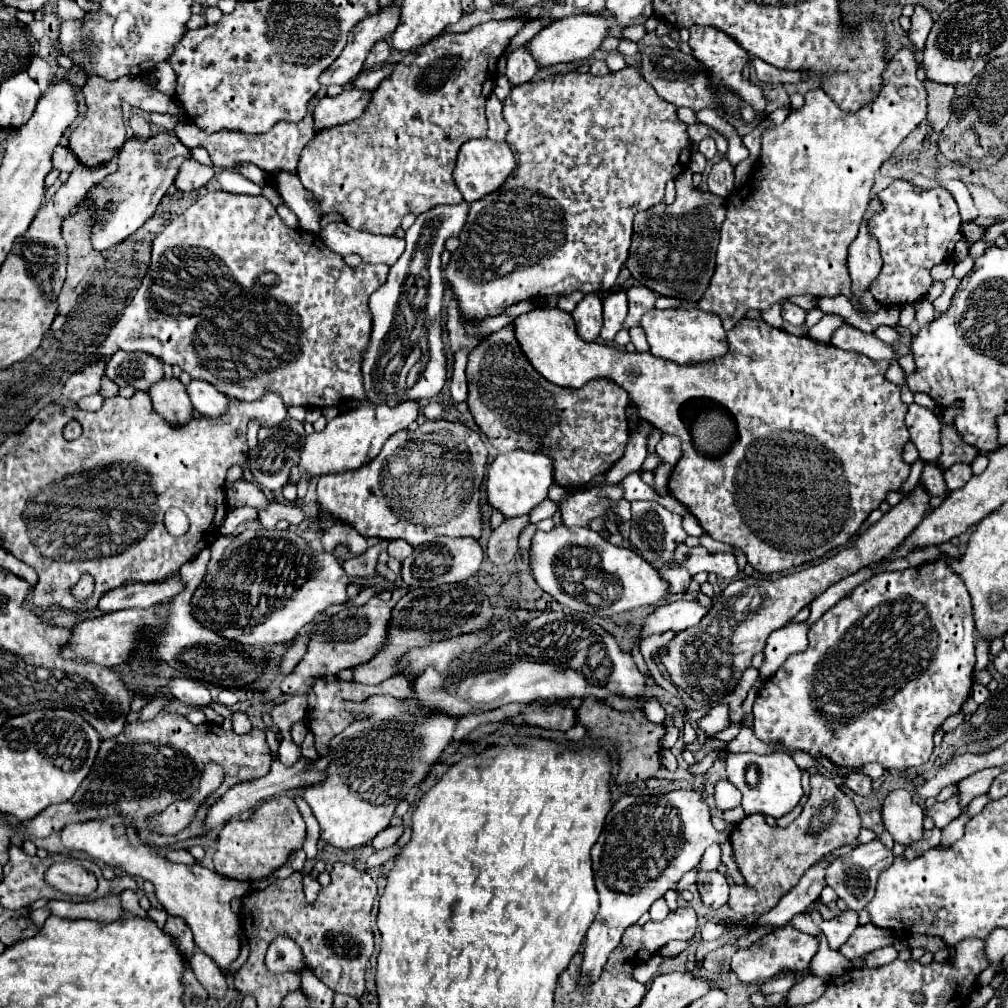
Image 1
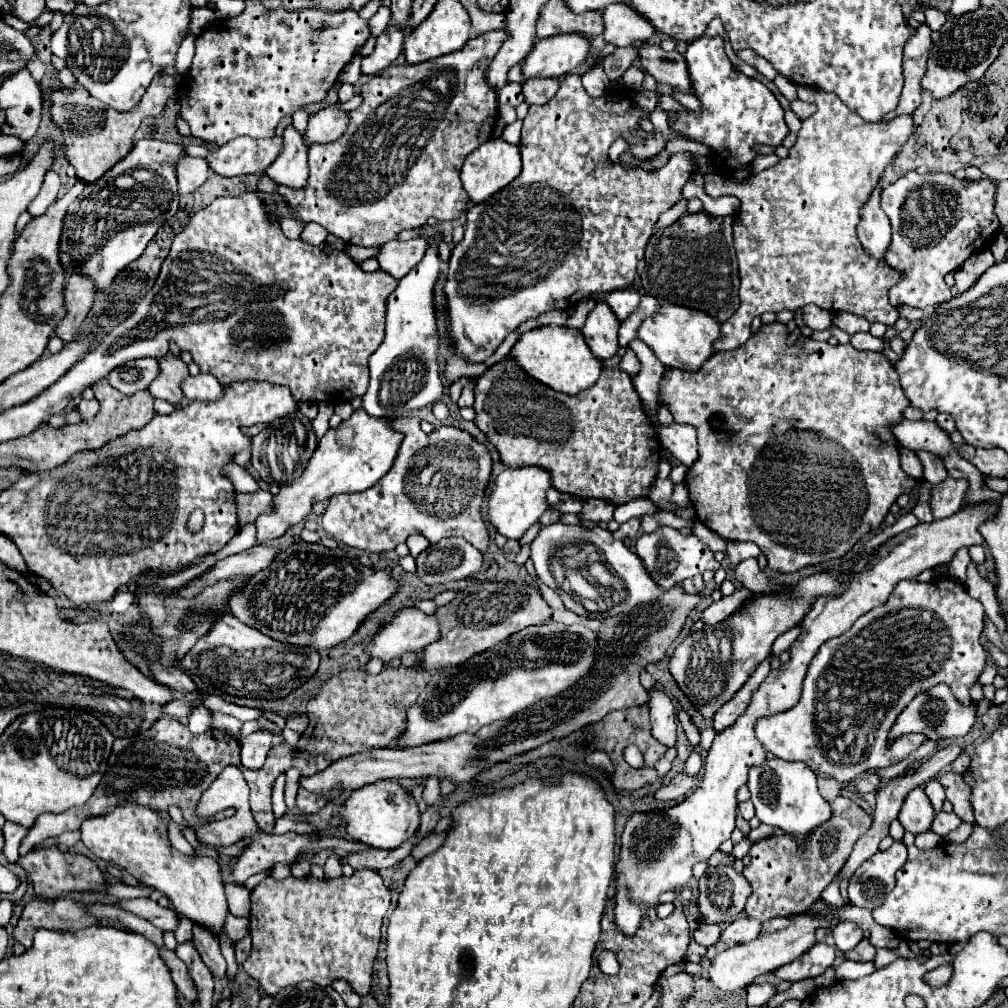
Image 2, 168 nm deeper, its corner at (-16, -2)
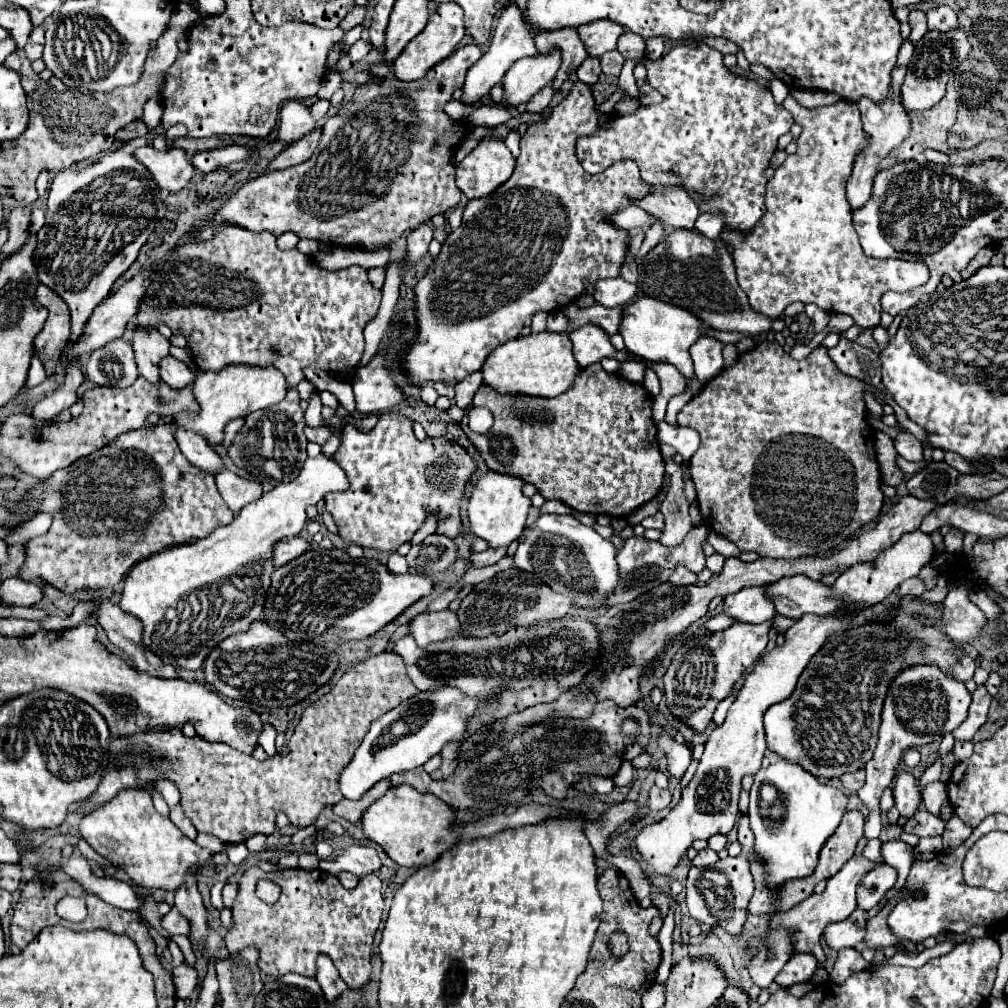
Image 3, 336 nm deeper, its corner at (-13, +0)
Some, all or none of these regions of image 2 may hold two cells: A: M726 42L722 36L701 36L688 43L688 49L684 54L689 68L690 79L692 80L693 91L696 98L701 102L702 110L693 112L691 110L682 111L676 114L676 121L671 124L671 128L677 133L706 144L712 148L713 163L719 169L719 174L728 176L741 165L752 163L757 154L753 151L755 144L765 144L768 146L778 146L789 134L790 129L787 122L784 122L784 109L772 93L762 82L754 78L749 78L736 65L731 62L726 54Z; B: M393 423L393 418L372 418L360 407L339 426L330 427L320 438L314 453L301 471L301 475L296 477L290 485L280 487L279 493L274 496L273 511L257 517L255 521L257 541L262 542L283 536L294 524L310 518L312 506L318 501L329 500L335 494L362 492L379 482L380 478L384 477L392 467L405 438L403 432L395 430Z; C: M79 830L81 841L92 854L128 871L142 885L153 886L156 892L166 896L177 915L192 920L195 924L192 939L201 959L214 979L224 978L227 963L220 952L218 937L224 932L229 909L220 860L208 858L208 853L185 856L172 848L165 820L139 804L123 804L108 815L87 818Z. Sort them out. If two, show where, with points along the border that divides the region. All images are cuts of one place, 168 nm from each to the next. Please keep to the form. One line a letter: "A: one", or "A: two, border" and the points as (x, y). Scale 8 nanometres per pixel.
A: one
B: one
C: two, border (195, 925), (198, 924), (205, 927), (217, 937)

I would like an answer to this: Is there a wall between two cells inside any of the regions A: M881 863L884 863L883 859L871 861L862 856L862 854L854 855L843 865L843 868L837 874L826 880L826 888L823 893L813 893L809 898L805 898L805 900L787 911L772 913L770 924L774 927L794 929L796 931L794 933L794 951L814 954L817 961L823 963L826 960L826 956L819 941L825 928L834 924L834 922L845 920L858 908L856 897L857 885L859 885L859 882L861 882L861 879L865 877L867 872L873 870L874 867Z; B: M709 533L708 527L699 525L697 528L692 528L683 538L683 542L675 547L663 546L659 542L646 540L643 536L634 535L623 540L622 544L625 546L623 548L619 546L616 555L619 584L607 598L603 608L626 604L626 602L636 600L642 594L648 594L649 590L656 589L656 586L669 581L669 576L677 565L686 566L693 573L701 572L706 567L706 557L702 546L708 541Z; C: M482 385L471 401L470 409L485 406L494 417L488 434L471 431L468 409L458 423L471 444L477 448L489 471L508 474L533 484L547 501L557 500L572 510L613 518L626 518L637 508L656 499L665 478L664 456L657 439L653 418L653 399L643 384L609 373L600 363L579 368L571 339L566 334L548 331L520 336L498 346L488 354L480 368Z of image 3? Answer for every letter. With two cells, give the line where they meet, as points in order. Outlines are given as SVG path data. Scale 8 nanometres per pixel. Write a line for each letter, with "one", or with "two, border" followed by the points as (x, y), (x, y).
A: one
B: one
C: two, border (582, 369), (566, 391), (562, 391), (552, 397), (502, 394), (488, 385), (482, 384)

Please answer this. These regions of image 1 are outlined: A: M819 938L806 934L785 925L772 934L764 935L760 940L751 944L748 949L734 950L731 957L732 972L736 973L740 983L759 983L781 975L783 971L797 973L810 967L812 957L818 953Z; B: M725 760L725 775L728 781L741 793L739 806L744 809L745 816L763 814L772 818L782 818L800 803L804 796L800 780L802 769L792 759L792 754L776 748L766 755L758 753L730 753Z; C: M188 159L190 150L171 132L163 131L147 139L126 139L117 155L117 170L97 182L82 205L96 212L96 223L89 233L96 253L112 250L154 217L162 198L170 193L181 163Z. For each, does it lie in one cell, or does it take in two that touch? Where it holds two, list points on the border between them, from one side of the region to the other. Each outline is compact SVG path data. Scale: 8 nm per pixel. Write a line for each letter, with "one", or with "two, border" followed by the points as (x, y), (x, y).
A: one
B: one
C: one

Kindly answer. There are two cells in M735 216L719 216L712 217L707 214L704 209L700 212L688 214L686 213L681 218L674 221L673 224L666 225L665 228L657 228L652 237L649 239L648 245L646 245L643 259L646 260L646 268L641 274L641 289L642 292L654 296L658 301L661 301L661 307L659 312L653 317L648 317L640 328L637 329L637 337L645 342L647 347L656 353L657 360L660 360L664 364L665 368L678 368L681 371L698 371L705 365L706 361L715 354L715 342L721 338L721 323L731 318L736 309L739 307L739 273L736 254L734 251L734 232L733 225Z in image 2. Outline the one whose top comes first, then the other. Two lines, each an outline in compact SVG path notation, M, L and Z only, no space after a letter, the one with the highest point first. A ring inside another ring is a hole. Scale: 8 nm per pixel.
M704 209L700 212L688 214L666 225L657 228L646 245L643 259L646 268L641 274L642 292L654 296L663 303L672 303L681 307L706 312L723 323L731 318L739 307L739 273L736 254L734 251L733 225L735 216L712 217Z
M662 302L659 312L642 322L637 337L656 353L665 368L695 372L714 356L715 342L721 338L721 323L706 312Z

